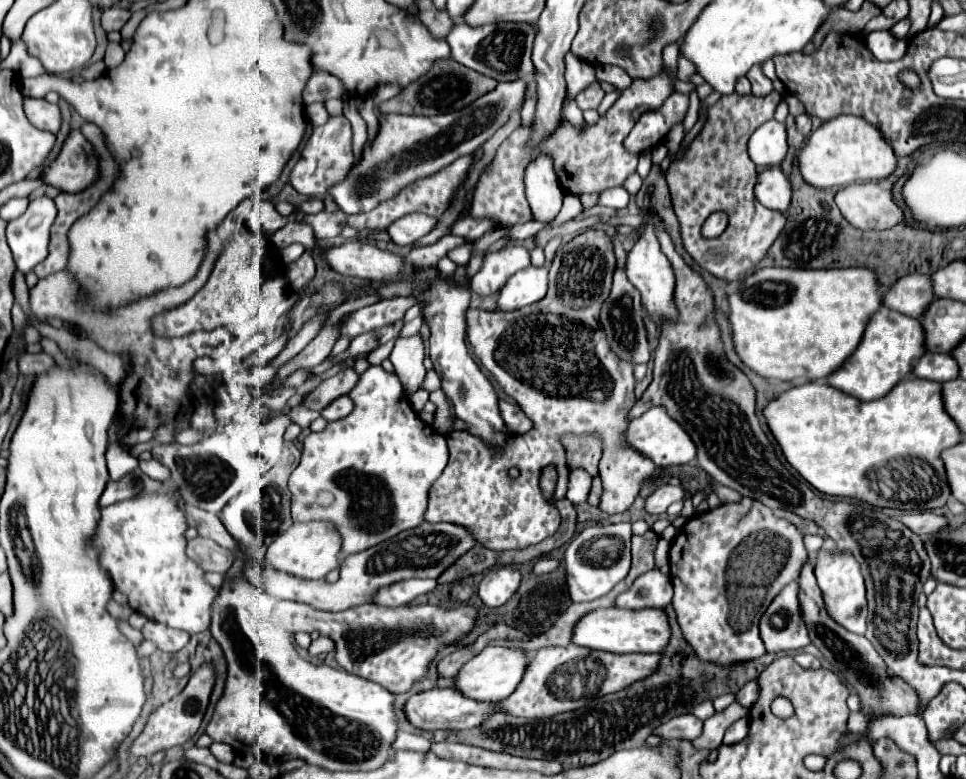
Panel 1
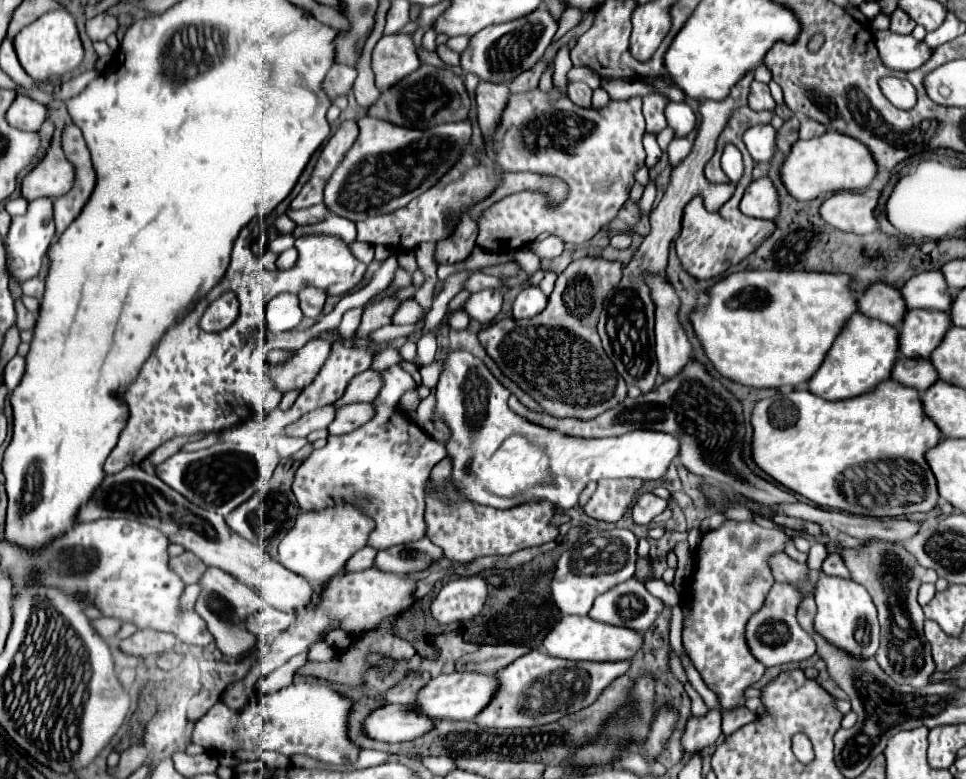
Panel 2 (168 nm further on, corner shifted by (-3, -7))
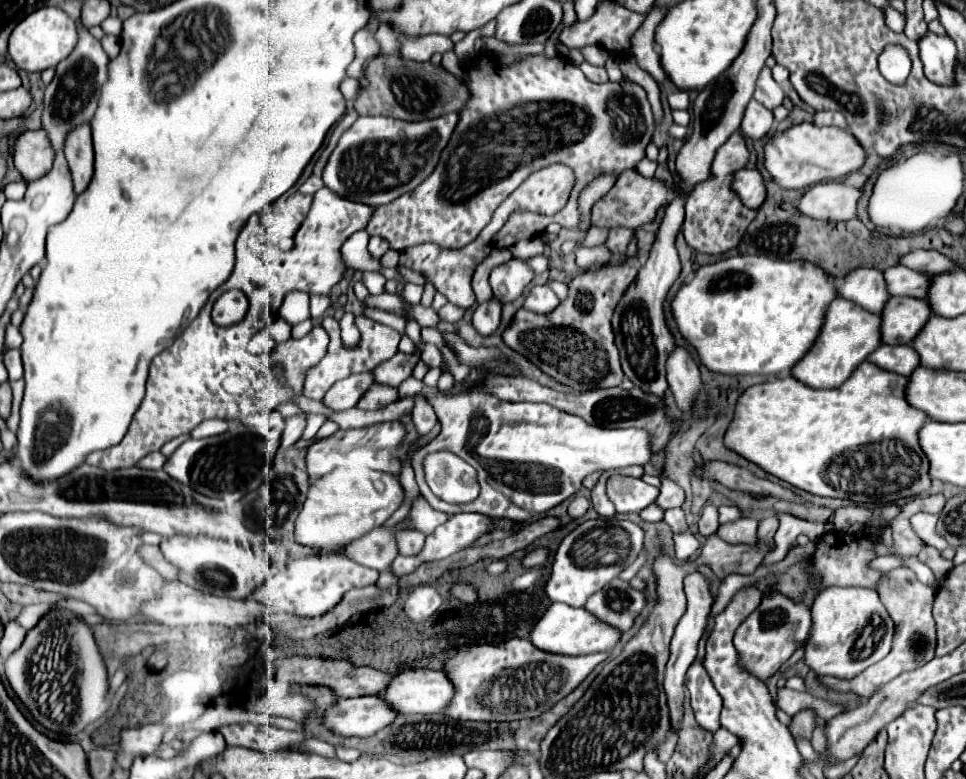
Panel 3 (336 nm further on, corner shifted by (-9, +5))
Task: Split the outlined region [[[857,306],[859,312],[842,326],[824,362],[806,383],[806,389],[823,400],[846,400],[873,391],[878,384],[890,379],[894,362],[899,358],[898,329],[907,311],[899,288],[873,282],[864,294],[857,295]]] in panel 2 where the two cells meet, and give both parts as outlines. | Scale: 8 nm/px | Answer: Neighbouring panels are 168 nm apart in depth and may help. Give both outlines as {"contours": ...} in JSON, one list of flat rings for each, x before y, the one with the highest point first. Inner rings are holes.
{"contours":[[[873,282,864,294,857,295,857,306,861,314,897,329,907,311,899,288,883,282]],[[855,313,850,316,836,336,832,348,816,373,808,379,806,389,827,401,846,400,873,391,880,383,890,379,894,362,899,358,898,329,889,324]]]}

